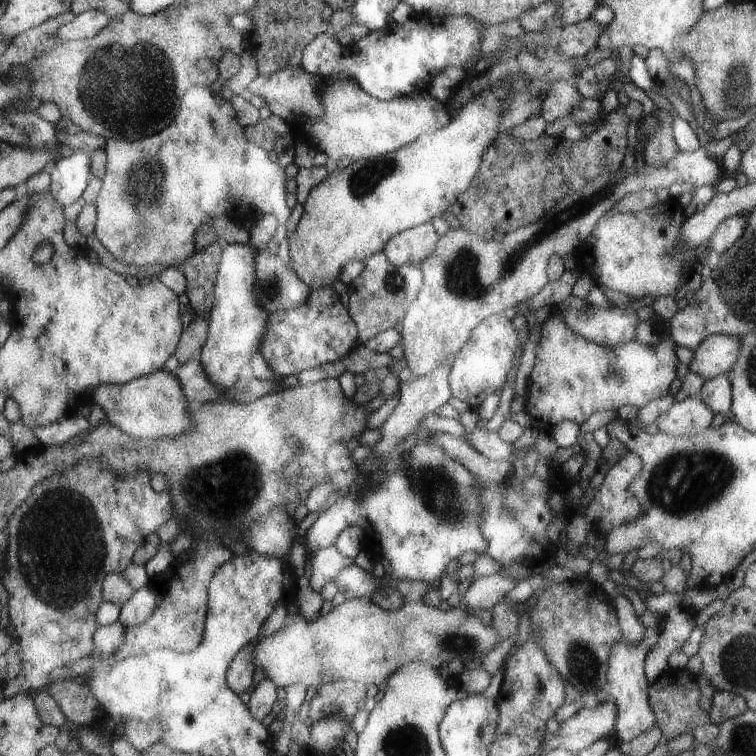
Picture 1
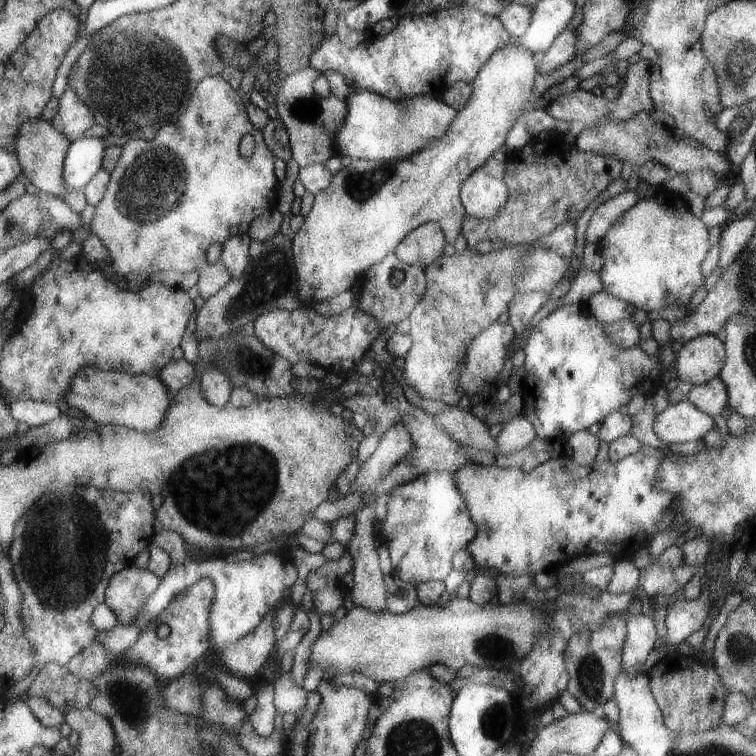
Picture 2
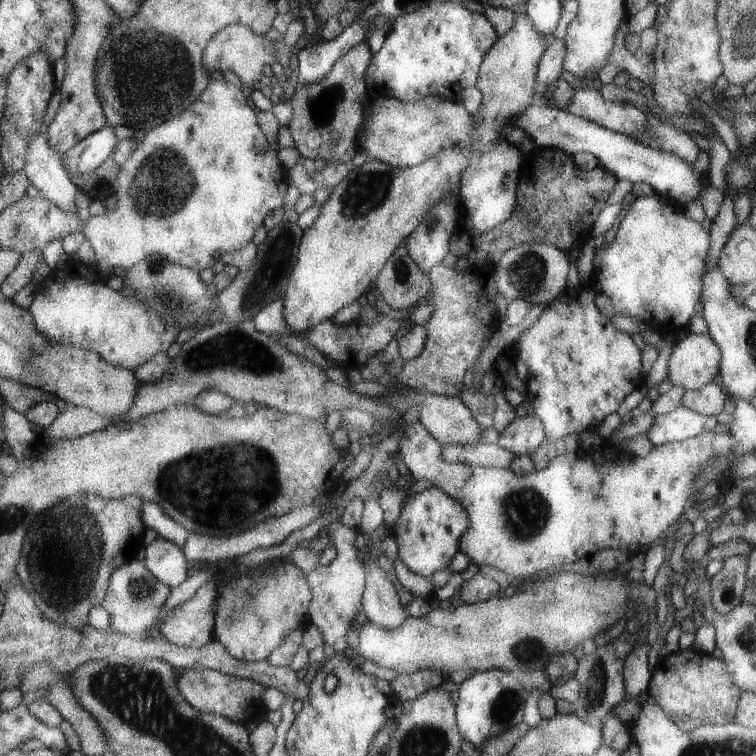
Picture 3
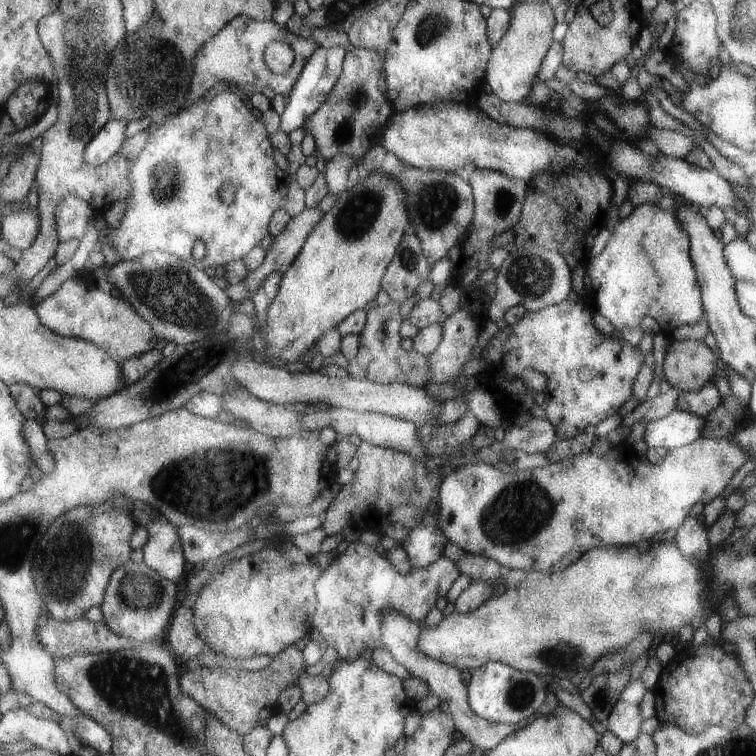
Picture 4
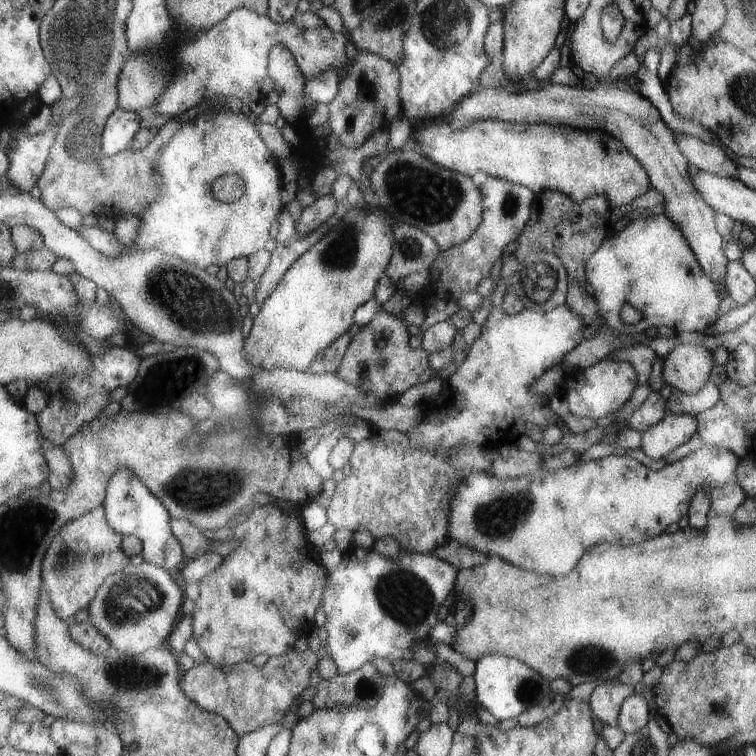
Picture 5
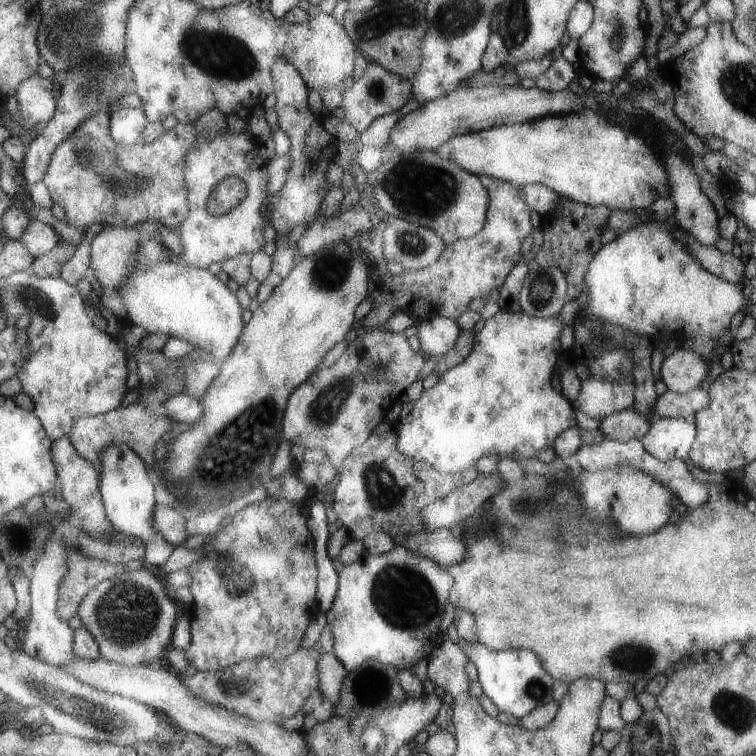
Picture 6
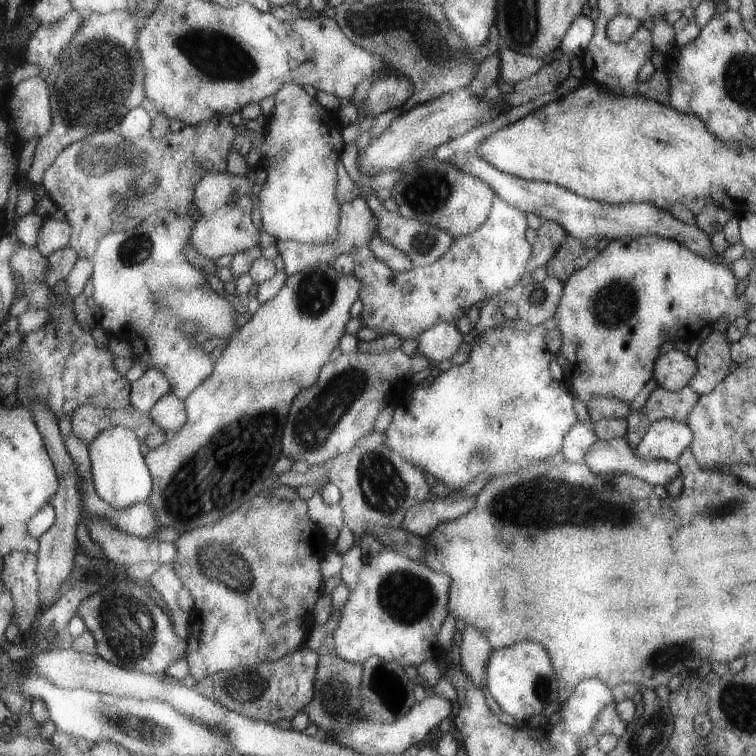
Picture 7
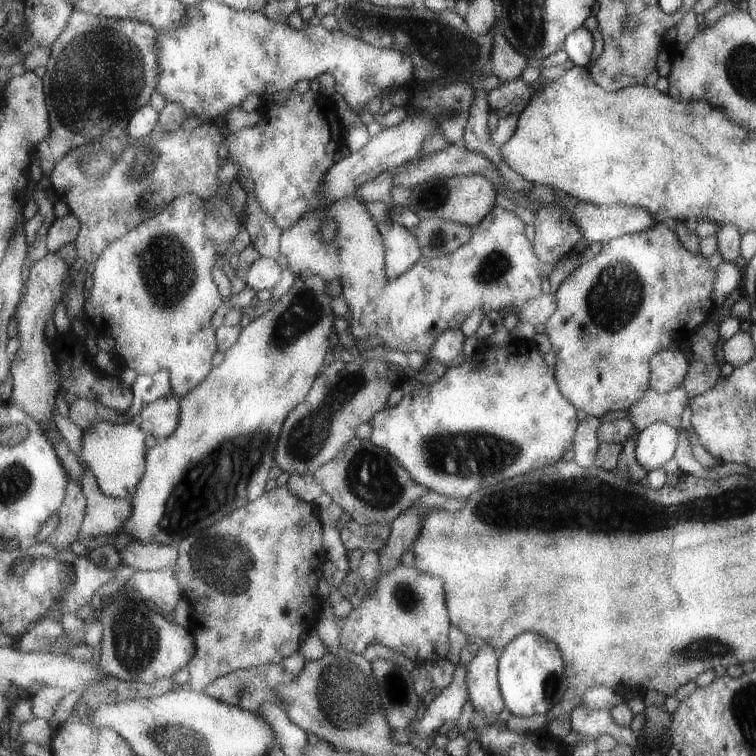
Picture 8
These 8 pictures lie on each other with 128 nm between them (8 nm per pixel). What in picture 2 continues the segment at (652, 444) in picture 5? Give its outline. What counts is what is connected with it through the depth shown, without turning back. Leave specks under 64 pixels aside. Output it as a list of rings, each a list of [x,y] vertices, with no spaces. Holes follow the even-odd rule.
[[[686,398],[677,404],[665,407],[652,424],[655,436],[663,444],[671,442],[695,442],[713,426],[712,417],[699,412]]]

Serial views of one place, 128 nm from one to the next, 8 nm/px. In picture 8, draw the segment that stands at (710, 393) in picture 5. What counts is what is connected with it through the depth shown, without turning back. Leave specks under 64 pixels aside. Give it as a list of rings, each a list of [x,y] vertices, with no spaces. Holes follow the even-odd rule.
[[[681,382],[667,392],[655,392],[647,387],[641,398],[629,406],[625,416],[637,432],[654,422],[666,422],[671,428],[677,429],[680,426],[679,416],[687,399]]]

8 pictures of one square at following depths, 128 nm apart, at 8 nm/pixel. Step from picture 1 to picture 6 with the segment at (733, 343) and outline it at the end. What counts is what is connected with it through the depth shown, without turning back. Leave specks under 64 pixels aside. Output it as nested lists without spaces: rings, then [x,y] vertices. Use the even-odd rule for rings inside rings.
[[[676,343],[668,349],[659,368],[660,380],[665,384],[666,390],[676,393],[685,393],[699,387],[705,372],[707,366],[703,358]]]

